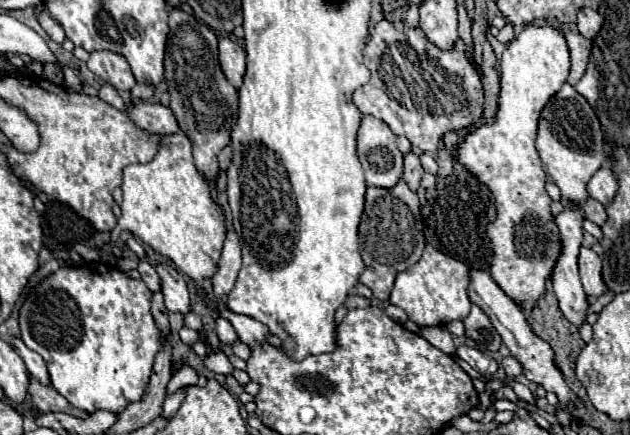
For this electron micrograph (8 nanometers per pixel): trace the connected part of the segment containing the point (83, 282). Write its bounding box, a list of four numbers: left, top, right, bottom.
[19,261,159,413]

